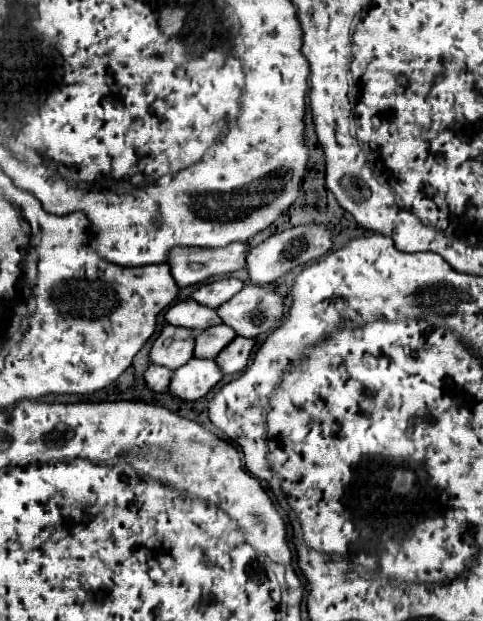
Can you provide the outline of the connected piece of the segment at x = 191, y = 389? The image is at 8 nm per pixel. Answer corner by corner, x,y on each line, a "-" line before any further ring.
192,358
182,368
174,370
168,392
176,400
196,402
206,396
220,380
222,372
214,360

